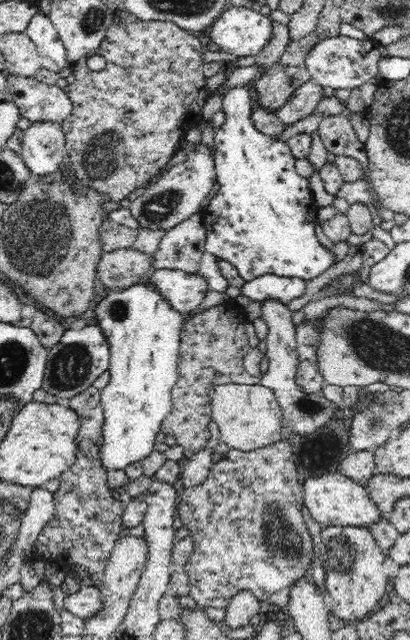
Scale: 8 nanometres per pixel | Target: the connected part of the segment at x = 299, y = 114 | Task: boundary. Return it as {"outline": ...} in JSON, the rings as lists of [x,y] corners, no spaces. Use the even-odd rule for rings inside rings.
{"outline":[[[313,81],[306,82],[290,96],[290,100],[282,108],[275,110],[274,113],[286,127],[292,126],[292,124],[310,116],[317,104],[327,94],[326,88]]]}

